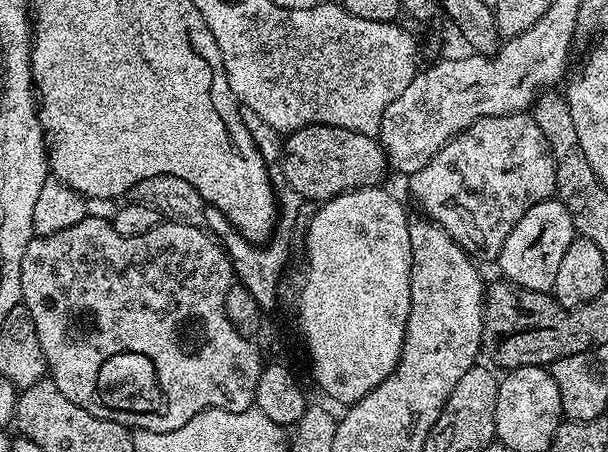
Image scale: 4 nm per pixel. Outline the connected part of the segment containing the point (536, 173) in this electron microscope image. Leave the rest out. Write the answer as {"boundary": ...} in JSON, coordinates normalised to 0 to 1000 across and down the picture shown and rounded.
{"boundary":[[[872,252],[813,254],[788,263],[757,299],[740,308],[711,347],[706,365],[674,389],[676,431],[694,473],[717,493],[765,560],[789,584],[813,584],[831,542],[831,524],[844,515],[844,498],[890,445],[913,431],[913,358],[903,312]]]}

